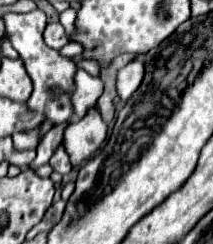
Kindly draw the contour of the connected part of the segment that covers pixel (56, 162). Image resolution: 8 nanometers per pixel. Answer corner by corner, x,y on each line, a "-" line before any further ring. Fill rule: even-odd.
60,145
60,147
56,149
56,153
52,155
52,159
50,159
50,167
52,167
56,173
60,173
60,175
68,175
68,173
72,171
70,157
68,157
68,153
64,151
62,145

